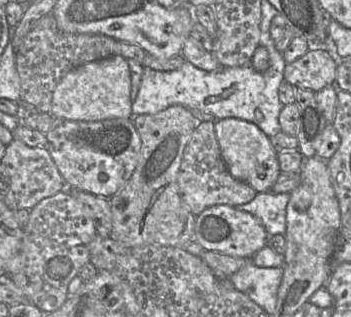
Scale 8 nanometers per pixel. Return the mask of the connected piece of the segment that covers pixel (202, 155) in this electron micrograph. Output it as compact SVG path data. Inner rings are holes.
M213 121L198 122L184 150L178 172L177 182L180 197L195 216L214 205L236 207L249 203L258 193L250 185L235 179L229 173L221 156L214 124Z

